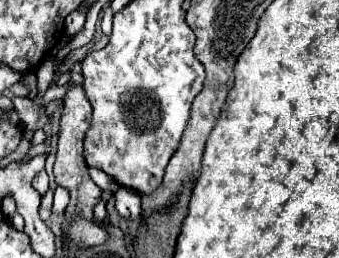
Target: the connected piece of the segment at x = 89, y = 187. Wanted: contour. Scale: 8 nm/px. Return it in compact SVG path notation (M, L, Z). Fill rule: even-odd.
M71 84L63 98L59 146L57 146L57 156L53 164L53 174L55 174L55 184L65 186L71 192L71 202L65 210L65 216L69 216L69 212L81 212L85 220L93 220L97 224L97 220L93 218L93 206L101 200L101 188L89 178L87 164L83 160L83 138L85 138L85 132L89 130L89 122L91 122L91 104L85 96L85 90L79 84L77 86Z

